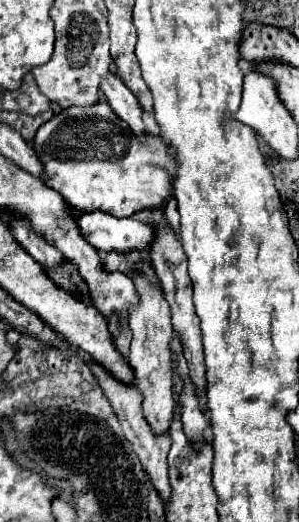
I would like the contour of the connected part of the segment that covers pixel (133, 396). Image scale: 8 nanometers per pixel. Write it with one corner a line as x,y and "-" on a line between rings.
89,363
89,367
91,367
93,375
99,379
99,383
101,383
101,387
103,387
107,399
111,401
111,405
113,405
113,409
115,409
115,413
117,413
117,419
119,419
119,423
121,423
121,427
123,427
125,437
131,441
131,445
137,447
135,453
137,453
137,457
141,459
141,463
143,463
143,467
145,467
145,471
147,471
147,475
149,475
149,479
151,479
151,483
153,483
153,487
157,489
159,497
161,497
163,503
167,505
169,499
171,499
171,485
169,485
169,477
167,477
167,453
169,453
169,447
171,447
171,435
169,435
169,433
165,433
165,435
155,435
155,433
151,431
149,423
145,421
143,407
141,407
143,395
141,395
135,387
119,383
117,379
113,379
113,377
111,377
101,365
97,365
97,363

